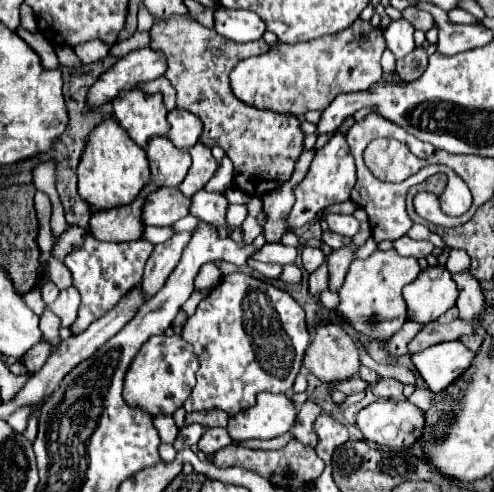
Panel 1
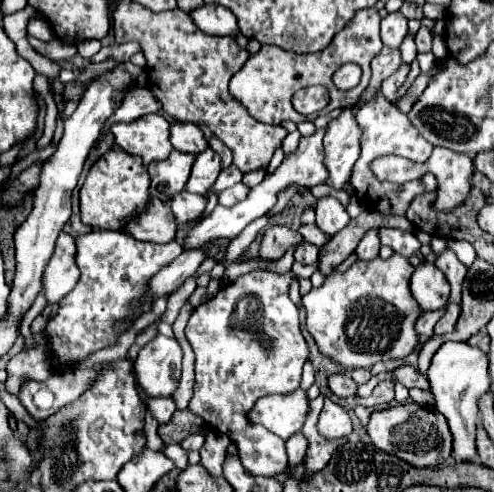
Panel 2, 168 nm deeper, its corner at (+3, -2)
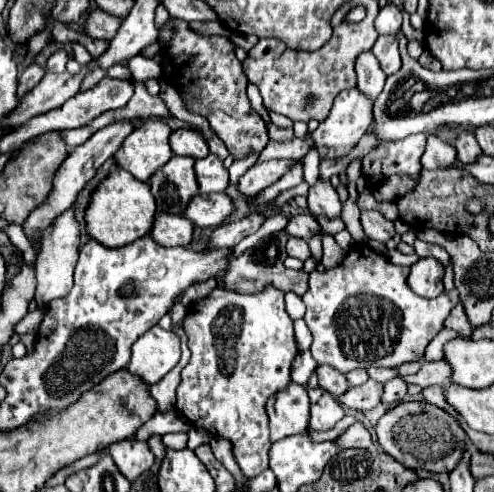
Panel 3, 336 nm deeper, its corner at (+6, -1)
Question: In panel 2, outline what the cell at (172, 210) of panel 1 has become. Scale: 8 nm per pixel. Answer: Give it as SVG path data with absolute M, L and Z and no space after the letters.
M181 191L181 195L177 195L177 199L171 199L171 213L173 219L183 225L195 217L199 217L205 209L207 201L201 195L193 195L189 191Z

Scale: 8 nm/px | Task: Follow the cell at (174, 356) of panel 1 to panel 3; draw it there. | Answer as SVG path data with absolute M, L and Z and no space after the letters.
M152 326L138 342L132 346L132 356L128 370L132 374L138 374L146 384L156 384L166 372L170 372L180 360L180 338L172 330L162 330L160 326Z

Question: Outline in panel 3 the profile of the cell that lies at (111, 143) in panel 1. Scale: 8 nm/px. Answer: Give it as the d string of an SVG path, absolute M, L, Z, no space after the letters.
M118 168L106 180L100 182L92 194L90 206L86 210L86 226L90 238L98 240L106 248L128 246L130 242L150 234L156 216L156 202L150 194L150 186L132 178L126 170Z

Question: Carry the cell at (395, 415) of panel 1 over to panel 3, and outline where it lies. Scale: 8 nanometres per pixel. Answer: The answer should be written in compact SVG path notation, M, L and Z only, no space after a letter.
M402 402L388 410L376 424L378 442L386 454L396 458L400 464L412 470L428 472L452 472L462 460L468 436L460 428L458 420L446 410L428 402Z

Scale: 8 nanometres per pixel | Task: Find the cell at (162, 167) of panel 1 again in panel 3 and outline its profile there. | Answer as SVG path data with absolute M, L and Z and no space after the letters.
M174 156L162 170L154 174L150 188L160 212L184 216L190 198L198 194L194 158Z

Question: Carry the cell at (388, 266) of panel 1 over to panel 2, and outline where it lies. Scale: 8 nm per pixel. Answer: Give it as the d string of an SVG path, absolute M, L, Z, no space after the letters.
M393 253L389 259L357 259L345 273L331 273L325 283L303 297L307 309L307 331L319 345L319 351L343 367L369 369L377 361L389 361L409 355L417 345L413 329L421 315L419 305L409 291L413 265L407 257Z

